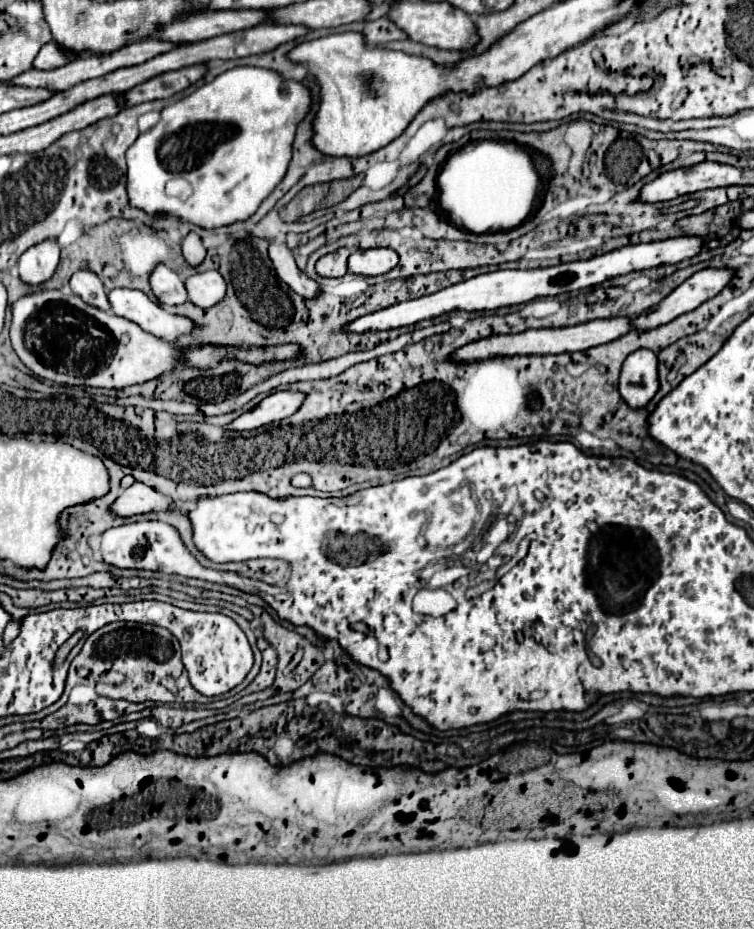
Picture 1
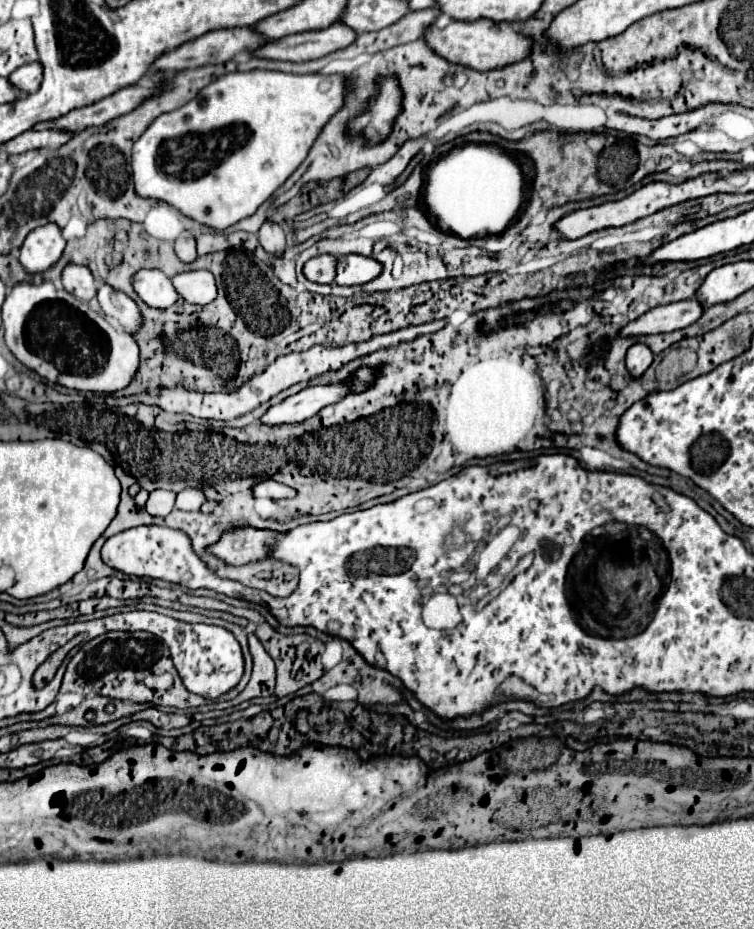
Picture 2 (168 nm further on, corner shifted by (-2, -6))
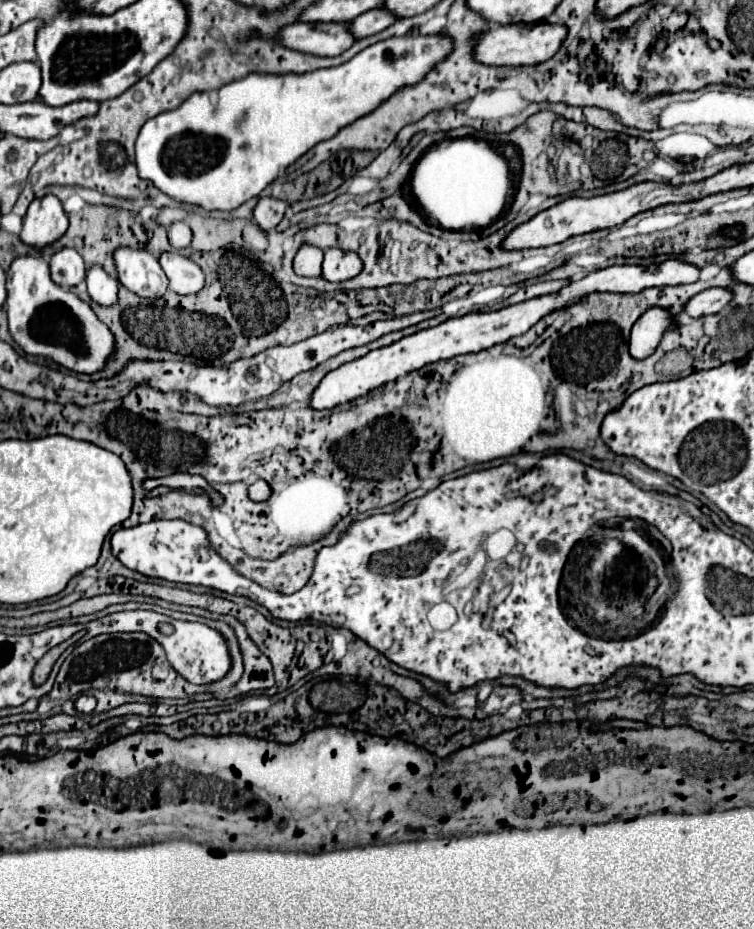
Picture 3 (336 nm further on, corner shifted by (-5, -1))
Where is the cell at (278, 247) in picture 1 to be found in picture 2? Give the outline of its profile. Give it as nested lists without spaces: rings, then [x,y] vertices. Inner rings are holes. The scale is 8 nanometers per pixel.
[[[266,221],[258,233],[260,245],[264,247],[266,253],[274,255],[274,257],[282,257],[286,251],[286,239],[284,239],[284,227],[274,223],[274,221]]]

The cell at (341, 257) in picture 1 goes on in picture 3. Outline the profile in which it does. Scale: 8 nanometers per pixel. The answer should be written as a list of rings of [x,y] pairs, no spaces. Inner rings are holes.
[[[301,246],[293,258],[293,270],[297,276],[321,276],[321,262],[323,262],[323,250],[317,250],[317,246]]]

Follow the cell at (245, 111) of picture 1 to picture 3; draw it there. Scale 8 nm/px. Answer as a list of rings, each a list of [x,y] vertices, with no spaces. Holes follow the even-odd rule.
[[[411,32],[405,36],[381,40],[335,68],[285,76],[253,72],[241,80],[221,86],[219,90],[195,92],[177,110],[163,112],[145,122],[135,146],[139,174],[179,202],[197,204],[205,210],[235,210],[249,198],[259,196],[259,192],[271,184],[281,170],[287,170],[289,164],[293,164],[317,142],[333,138],[337,130],[349,126],[365,114],[371,114],[399,88],[421,82],[421,78],[425,78],[425,74],[429,74],[429,70],[437,62],[443,62],[451,52],[451,36],[421,36]]]

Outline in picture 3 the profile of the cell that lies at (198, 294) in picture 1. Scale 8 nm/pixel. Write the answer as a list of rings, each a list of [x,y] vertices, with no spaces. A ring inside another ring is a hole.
[[[163,252],[159,264],[169,280],[169,288],[177,294],[195,294],[205,284],[203,270],[189,258],[177,252]]]

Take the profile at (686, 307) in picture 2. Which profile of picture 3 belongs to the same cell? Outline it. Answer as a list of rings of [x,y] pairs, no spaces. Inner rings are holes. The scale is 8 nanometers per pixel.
[[[707,288],[685,304],[685,312],[689,318],[717,314],[723,308],[727,308],[731,300],[733,300],[733,292],[729,288]]]

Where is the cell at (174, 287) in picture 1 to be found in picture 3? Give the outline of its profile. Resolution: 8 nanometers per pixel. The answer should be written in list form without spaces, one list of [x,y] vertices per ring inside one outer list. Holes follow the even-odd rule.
[[[119,246],[113,252],[117,280],[143,298],[159,298],[167,290],[167,278],[157,258],[147,250]]]

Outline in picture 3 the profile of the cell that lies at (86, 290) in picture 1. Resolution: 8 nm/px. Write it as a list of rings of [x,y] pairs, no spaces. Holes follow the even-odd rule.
[[[61,248],[51,256],[51,278],[61,288],[77,286],[85,278],[85,262],[73,248]]]

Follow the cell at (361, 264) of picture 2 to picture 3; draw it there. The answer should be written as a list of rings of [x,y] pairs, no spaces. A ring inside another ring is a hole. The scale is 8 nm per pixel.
[[[329,248],[325,250],[323,258],[323,278],[329,282],[343,282],[353,276],[357,276],[363,268],[363,262],[357,254],[345,252],[339,248]]]

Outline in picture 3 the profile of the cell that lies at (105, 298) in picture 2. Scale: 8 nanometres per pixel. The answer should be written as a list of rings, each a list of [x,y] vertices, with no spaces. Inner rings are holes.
[[[101,266],[87,268],[85,284],[87,284],[87,292],[93,302],[97,302],[101,306],[111,306],[117,302],[119,282],[115,278],[111,278]]]

